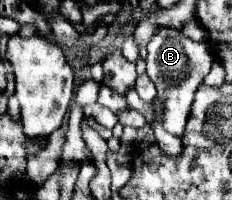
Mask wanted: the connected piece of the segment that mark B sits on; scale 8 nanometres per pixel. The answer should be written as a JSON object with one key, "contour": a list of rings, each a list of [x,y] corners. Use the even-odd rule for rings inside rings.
{"contour":[[[158,27],[154,37],[148,43],[148,77],[154,81],[156,89],[158,89],[158,97],[162,99],[162,109],[164,113],[182,113],[182,131],[178,129],[178,125],[170,119],[164,121],[164,127],[168,133],[172,135],[182,135],[184,133],[184,125],[186,119],[190,115],[190,105],[194,99],[196,89],[200,87],[200,83],[204,81],[204,77],[210,71],[214,57],[210,53],[210,47],[206,47],[206,43],[196,43],[192,39],[188,39],[182,29],[174,29],[174,27]]]}

